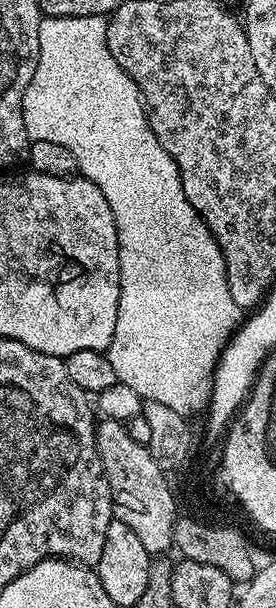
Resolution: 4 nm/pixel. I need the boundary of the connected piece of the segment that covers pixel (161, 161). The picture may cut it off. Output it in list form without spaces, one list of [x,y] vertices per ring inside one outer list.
[[[50,16],[40,21],[38,30],[38,62],[34,70],[34,78],[30,78],[30,86],[26,86],[22,98],[22,118],[28,131],[29,141],[58,142],[58,146],[66,146],[70,154],[74,154],[79,175],[89,180],[106,198],[110,206],[110,214],[114,214],[118,246],[120,247],[120,301],[118,302],[118,322],[114,326],[114,338],[106,349],[110,358],[110,366],[114,366],[114,374],[119,383],[138,390],[145,400],[162,402],[162,406],[170,406],[178,414],[192,418],[195,412],[203,413],[209,404],[212,390],[212,379],[215,376],[216,364],[225,344],[242,323],[242,309],[230,298],[230,286],[226,278],[224,255],[218,242],[212,237],[211,230],[204,219],[196,213],[194,206],[186,198],[180,181],[180,171],[174,158],[158,142],[154,130],[150,130],[148,116],[144,112],[144,101],[135,82],[118,66],[118,62],[108,49],[108,20],[102,16]]]

